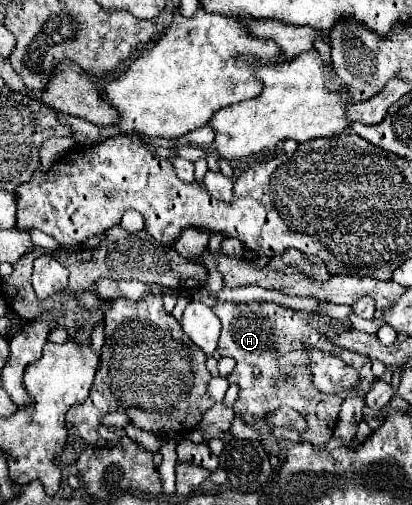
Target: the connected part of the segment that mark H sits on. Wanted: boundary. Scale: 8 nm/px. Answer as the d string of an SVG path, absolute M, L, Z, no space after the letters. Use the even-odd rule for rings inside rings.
M216 302L212 310L222 322L218 354L232 356L236 360L236 368L232 370L228 380L240 386L240 396L232 408L234 412L242 414L246 424L250 424L254 416L264 416L268 412L274 412L280 406L290 406L306 420L308 428L304 432L284 428L284 432L274 432L278 438L286 438L292 442L310 442L314 446L324 446L330 440L338 420L340 404L348 396L348 392L342 392L338 396L326 396L312 386L310 374L308 370L304 370L304 360L302 360L302 354L306 348L318 348L318 350L330 352L342 358L354 370L358 370L360 372L360 384L356 388L358 392L366 394L374 382L374 374L370 370L370 358L332 344L318 328L314 328L308 322L304 312L296 312L272 302L260 302L260 304L258 302L250 302L250 304ZM254 368L258 368L260 374L254 374L252 372Z

